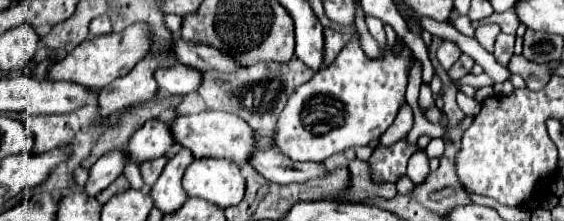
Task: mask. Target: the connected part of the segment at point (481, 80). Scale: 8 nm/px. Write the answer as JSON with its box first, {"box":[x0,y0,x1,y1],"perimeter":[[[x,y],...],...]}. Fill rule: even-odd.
{"box":[451,73,493,89],"perimeter":[[[481,73],[481,75],[467,75],[467,77],[461,77],[461,79],[457,79],[457,81],[451,81],[451,85],[453,85],[453,87],[471,85],[479,89],[479,87],[493,86],[493,82],[485,73]]]}

